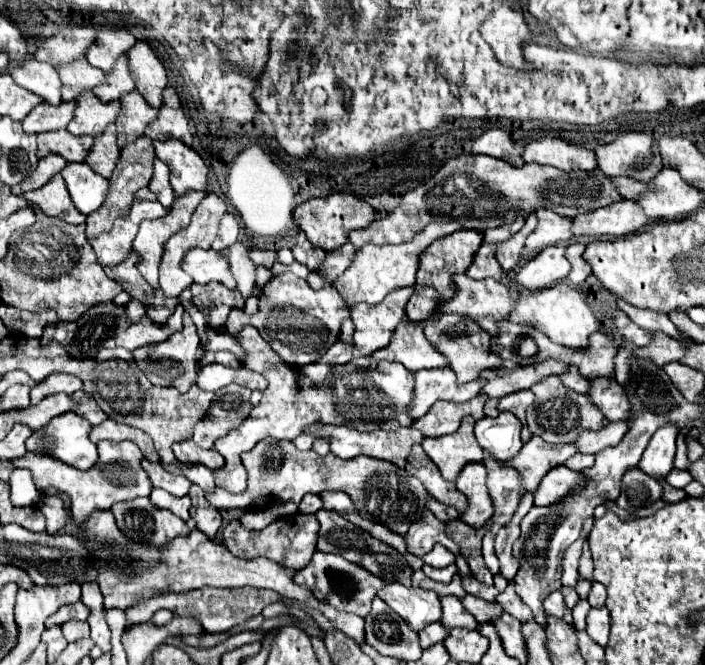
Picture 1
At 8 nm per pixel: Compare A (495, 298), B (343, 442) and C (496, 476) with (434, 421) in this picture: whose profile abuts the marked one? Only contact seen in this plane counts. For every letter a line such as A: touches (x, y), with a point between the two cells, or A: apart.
A: apart
B: touches (419, 430)
C: apart

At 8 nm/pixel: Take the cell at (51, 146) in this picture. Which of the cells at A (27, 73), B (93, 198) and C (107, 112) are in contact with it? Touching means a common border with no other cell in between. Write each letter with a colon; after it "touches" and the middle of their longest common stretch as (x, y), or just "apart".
A: apart
B: touches (76, 162)
C: touches (79, 135)

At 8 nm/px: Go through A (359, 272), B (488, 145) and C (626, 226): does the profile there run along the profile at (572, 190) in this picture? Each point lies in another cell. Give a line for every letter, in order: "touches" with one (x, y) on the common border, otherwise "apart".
A: touches (413, 235)
B: touches (497, 157)
C: touches (598, 208)

